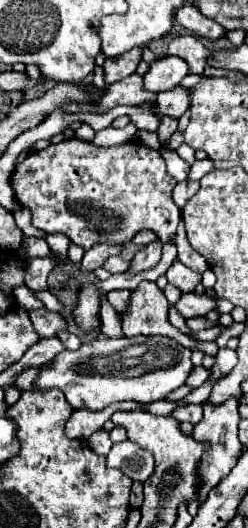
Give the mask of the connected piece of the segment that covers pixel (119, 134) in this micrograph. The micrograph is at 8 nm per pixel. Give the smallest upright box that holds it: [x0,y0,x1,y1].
[93,123,137,147]

